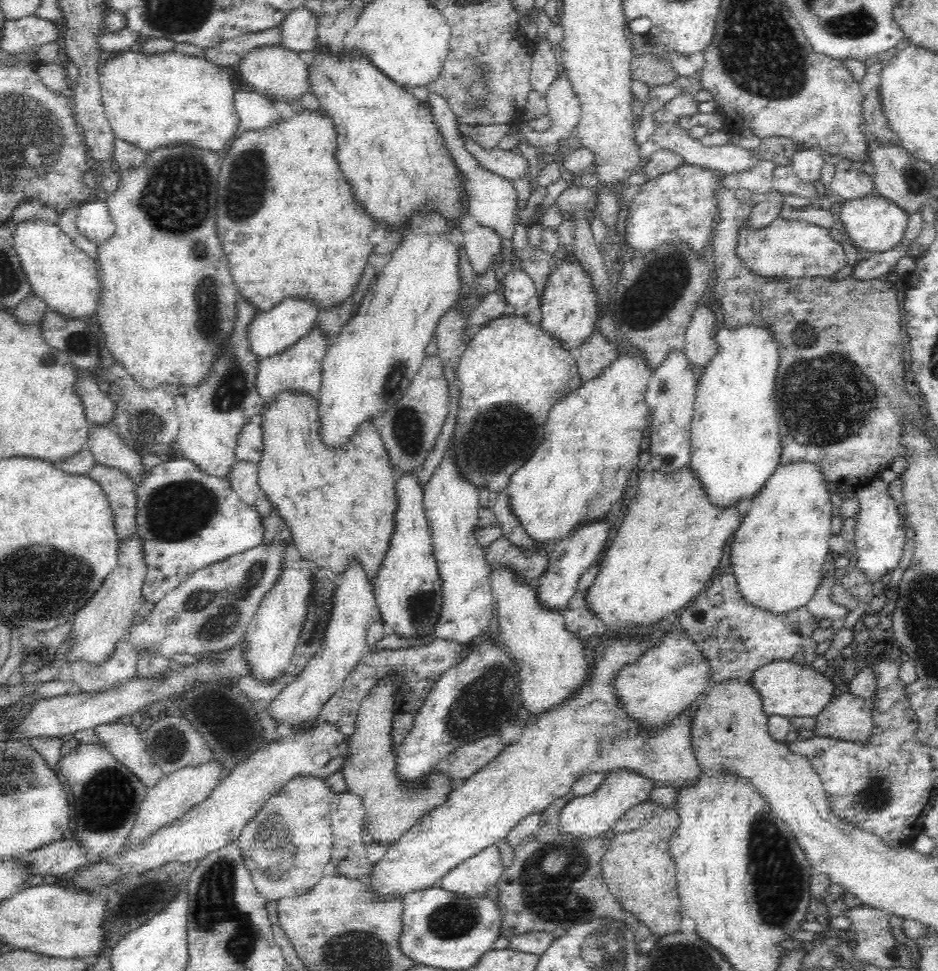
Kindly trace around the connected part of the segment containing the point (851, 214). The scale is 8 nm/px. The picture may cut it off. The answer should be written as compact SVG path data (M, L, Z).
M868 194L856 201L837 204L837 208L851 244L859 251L874 254L893 250L897 245L901 245L907 234L909 222L907 212L882 196Z

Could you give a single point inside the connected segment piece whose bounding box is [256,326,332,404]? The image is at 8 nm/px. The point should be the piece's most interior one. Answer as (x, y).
(299, 367)

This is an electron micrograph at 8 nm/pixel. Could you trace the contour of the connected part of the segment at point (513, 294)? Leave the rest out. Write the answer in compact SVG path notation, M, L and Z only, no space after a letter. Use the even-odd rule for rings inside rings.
M514 268L504 276L504 298L508 309L512 311L524 311L524 306L532 296L536 295L536 288L532 278L519 268Z

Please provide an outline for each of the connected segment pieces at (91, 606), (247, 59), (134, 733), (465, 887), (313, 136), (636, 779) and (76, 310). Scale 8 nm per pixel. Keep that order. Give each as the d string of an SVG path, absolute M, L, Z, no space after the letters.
M136 532L120 539L118 546L117 565L92 598L74 615L74 628L68 634L68 637L74 641L74 650L68 654L70 663L76 659L82 659L90 664L105 661L112 654L116 641L125 637L140 606L138 602L142 598L142 586L148 572L144 541Z
M281 44L251 48L239 58L237 65L240 74L248 80L252 88L262 95L269 94L273 97L273 102L288 98L299 100L301 94L310 88L306 62L300 59L300 54Z
M98 724L94 732L112 756L132 770L148 788L152 788L165 775L161 768L150 761L142 730L134 724Z
M491 844L459 862L437 885L462 895L489 895L494 892L503 867L500 849Z
M303 109L288 120L279 119L271 125L261 129L243 131L234 138L228 152L228 158L222 164L220 178L218 180L218 226L217 232L221 241L226 258L228 259L229 270L238 292L249 299L254 305L258 305L259 311L270 310L278 301L286 297L300 297L316 300L318 308L337 305L353 291L353 288L360 281L362 268L368 262L368 256L372 252L370 244L370 234L378 226L377 220L373 218L366 208L352 196L352 189L349 182L346 182L346 176L341 171L341 167L334 158L334 152L337 149L337 132L335 131L332 119L328 117L326 111L322 109Z
M627 768L612 769L605 773L604 780L594 792L574 797L560 812L561 830L573 835L588 838L602 835L610 830L610 826L633 806L645 802L655 782L635 770Z
M36 218L18 222L11 243L31 292L40 297L50 310L84 320L94 316L100 278L97 262L76 248L74 241L57 224Z

